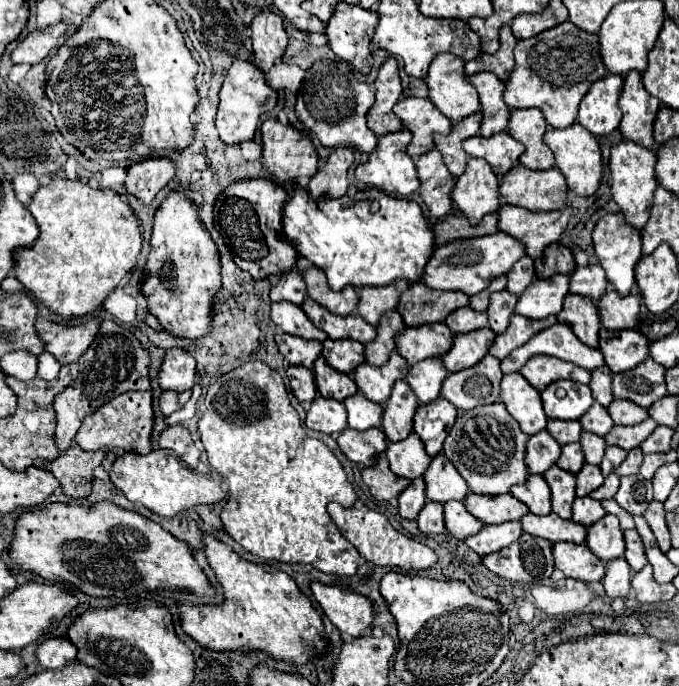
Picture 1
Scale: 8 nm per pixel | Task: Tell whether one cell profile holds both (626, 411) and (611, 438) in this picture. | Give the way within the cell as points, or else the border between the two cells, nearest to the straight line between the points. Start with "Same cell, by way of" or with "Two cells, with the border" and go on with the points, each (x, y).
Two cells, with the border (615, 425), (636, 425), (637, 423), (642, 423), (643, 421), (645, 421), (645, 419), (648, 419), (650, 416)

